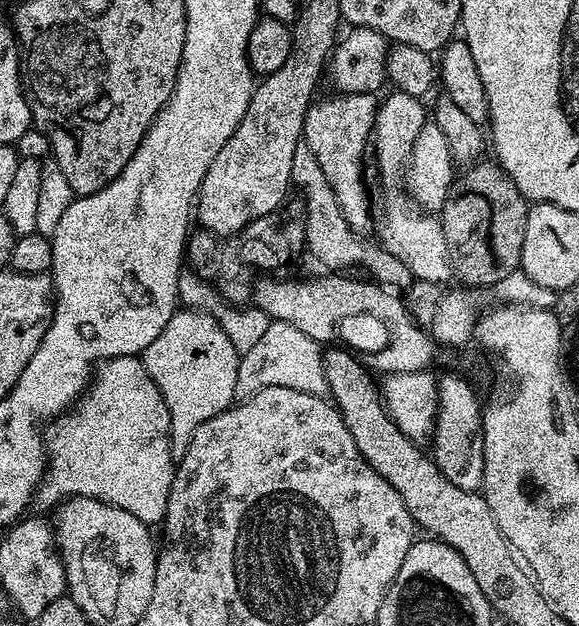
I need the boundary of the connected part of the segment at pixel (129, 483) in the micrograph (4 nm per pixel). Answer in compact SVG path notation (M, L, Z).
M124 355L102 360L94 372L89 392L58 422L51 441L48 440L47 455L55 455L55 463L67 471L69 477L73 475L73 483L47 485L42 482L39 499L41 495L43 502L53 505L62 497L78 495L84 499L98 499L107 505L115 505L148 525L160 524L164 520L176 471L170 437L170 410L138 356Z

